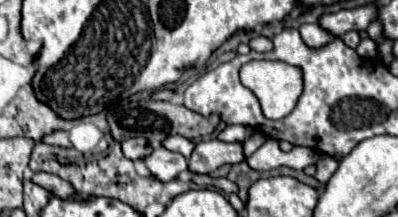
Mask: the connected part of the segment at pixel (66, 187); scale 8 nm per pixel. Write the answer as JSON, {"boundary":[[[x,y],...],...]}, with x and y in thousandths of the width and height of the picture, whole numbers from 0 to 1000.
{"boundary":[[[88,797],[83,834],[93,853],[103,853],[103,862],[113,862],[118,880],[138,889],[143,908],[183,908],[183,899],[193,899],[188,862],[173,834],[158,834],[153,816],[128,806],[128,797]]]}

